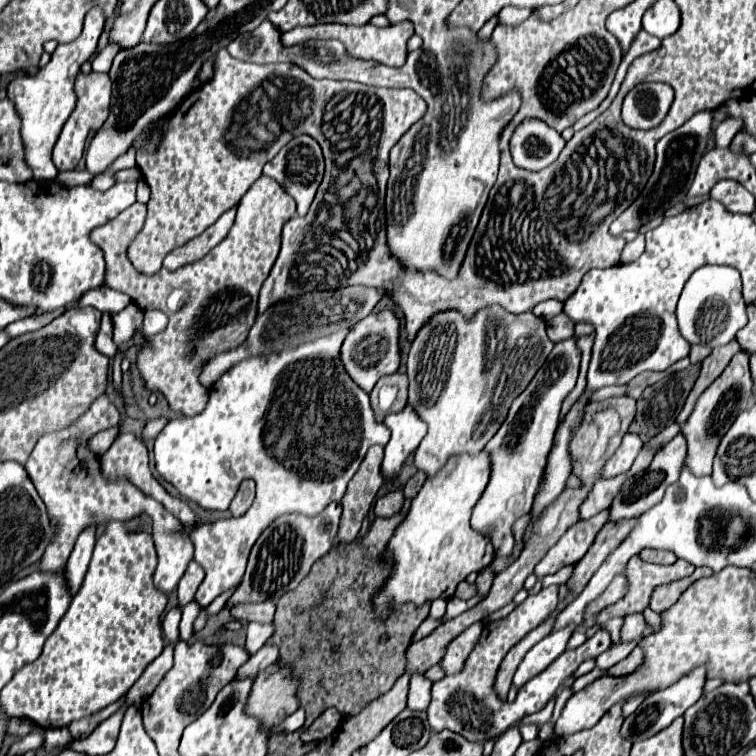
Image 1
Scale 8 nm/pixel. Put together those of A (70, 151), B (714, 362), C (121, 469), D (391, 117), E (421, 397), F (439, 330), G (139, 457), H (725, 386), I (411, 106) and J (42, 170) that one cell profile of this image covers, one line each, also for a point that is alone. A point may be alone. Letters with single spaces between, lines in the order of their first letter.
A
B
C G
D I
E F
H
J

